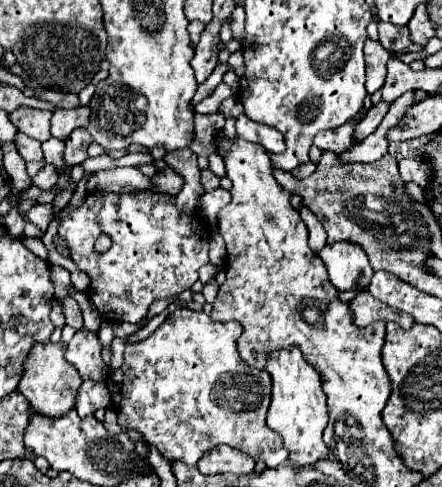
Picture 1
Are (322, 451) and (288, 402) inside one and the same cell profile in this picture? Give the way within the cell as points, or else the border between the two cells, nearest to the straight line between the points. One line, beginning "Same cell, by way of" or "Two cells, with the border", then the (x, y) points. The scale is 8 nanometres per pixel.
Same cell, by way of (303, 406)

